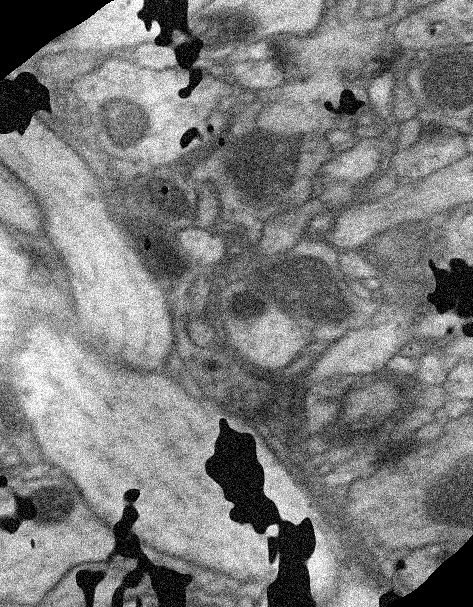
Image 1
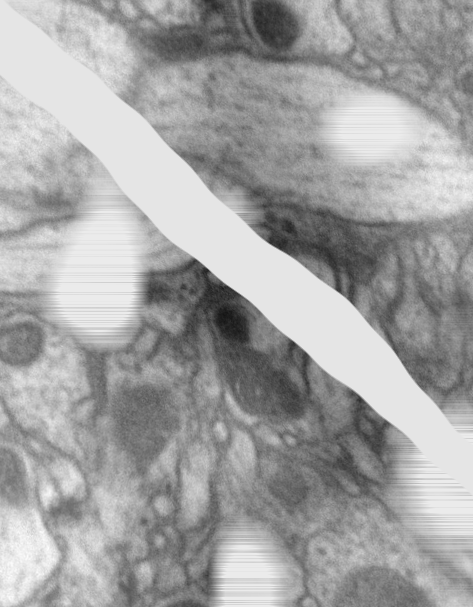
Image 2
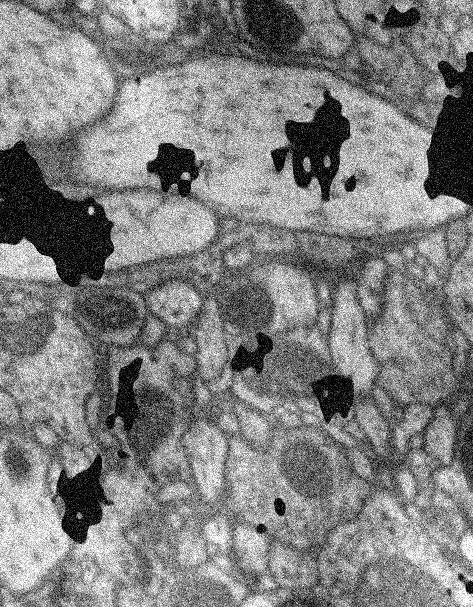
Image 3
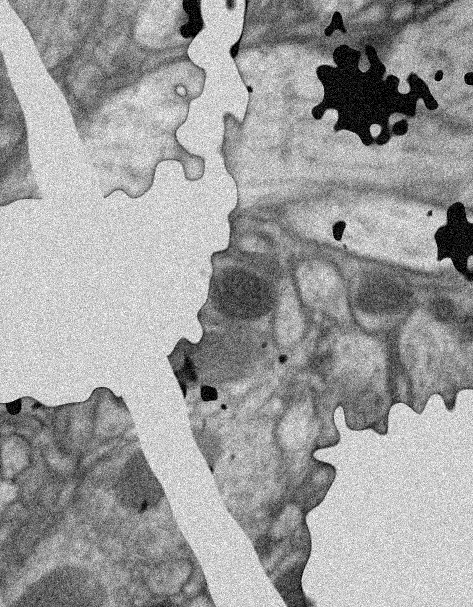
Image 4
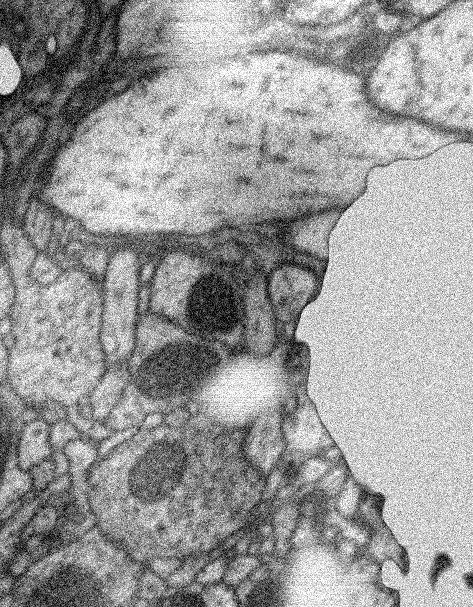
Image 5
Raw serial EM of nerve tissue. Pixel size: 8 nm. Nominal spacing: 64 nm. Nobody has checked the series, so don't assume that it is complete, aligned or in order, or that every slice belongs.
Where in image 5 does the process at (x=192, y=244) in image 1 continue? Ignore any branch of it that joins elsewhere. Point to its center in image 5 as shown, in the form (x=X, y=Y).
(x=289, y=286)

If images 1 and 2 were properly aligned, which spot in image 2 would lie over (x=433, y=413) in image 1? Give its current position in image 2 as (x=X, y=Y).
(x=461, y=369)

